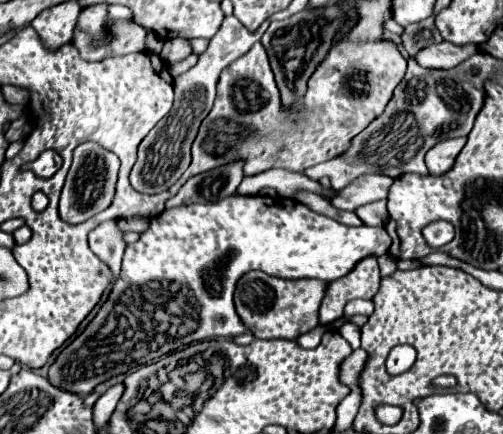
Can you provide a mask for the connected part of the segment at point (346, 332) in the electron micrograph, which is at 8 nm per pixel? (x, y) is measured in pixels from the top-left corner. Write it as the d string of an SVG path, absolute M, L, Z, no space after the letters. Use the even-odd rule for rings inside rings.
M344 323L340 329L340 335L350 343L352 349L360 347L360 327L354 323Z

